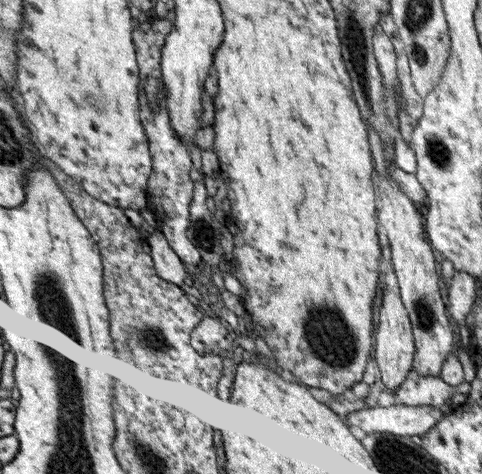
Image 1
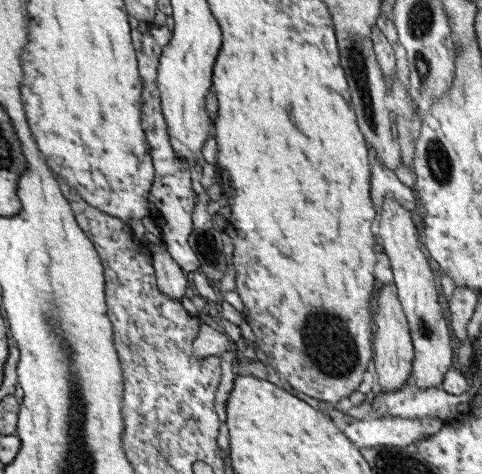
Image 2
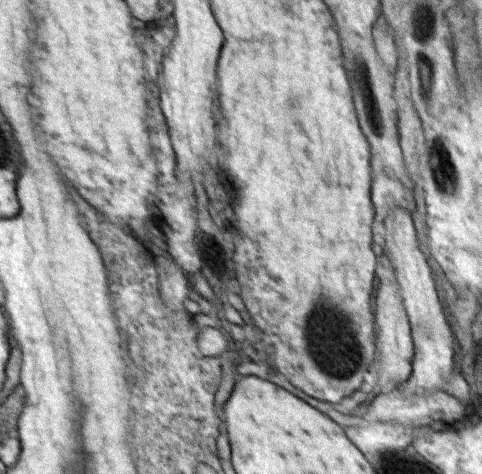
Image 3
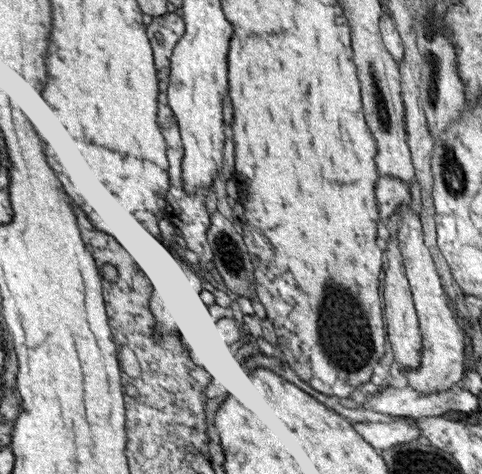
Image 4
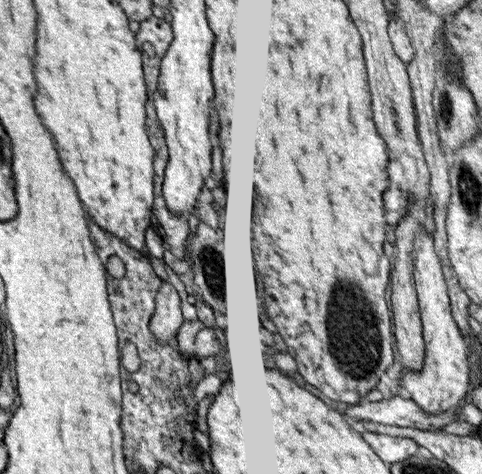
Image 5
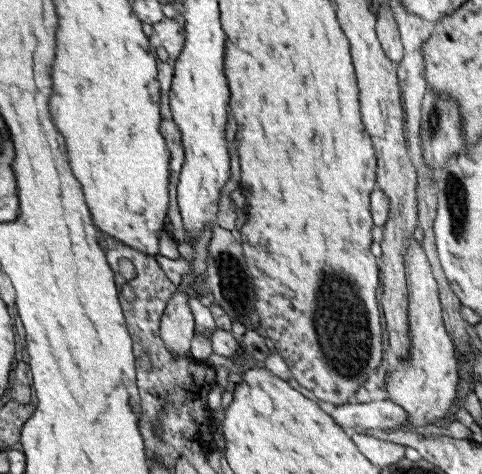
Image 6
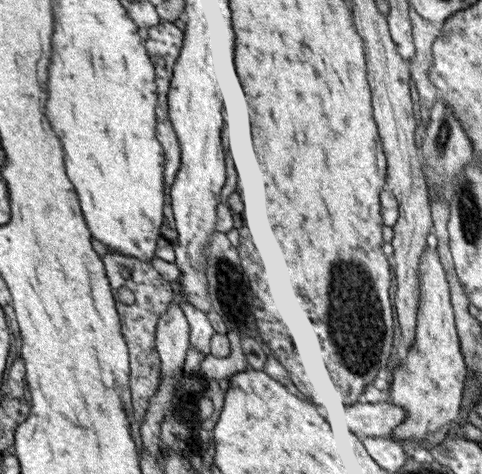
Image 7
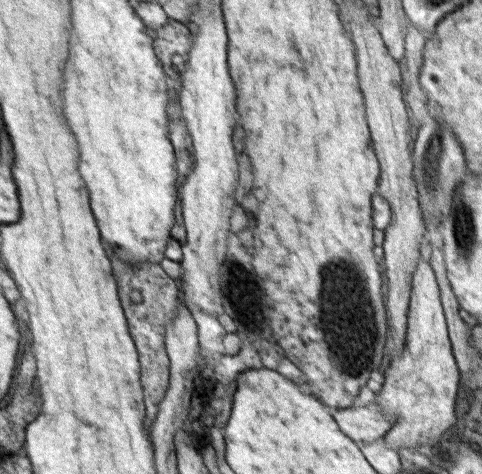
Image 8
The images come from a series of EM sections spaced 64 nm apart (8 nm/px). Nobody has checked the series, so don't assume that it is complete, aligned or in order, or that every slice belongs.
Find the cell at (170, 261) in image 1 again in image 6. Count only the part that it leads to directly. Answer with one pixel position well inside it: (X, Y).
(179, 326)

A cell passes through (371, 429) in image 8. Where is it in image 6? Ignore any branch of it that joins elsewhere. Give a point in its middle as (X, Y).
(381, 414)

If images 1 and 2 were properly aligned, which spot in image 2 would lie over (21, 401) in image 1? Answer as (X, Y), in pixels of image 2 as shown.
(22, 399)

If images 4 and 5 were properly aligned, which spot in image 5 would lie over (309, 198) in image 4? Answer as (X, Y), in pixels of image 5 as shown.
(313, 201)

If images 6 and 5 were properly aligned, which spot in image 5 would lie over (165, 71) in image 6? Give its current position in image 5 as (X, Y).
(156, 71)

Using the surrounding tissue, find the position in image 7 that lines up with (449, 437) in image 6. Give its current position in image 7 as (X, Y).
(454, 436)

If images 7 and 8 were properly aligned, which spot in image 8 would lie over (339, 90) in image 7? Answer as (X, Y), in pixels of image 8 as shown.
(328, 93)

